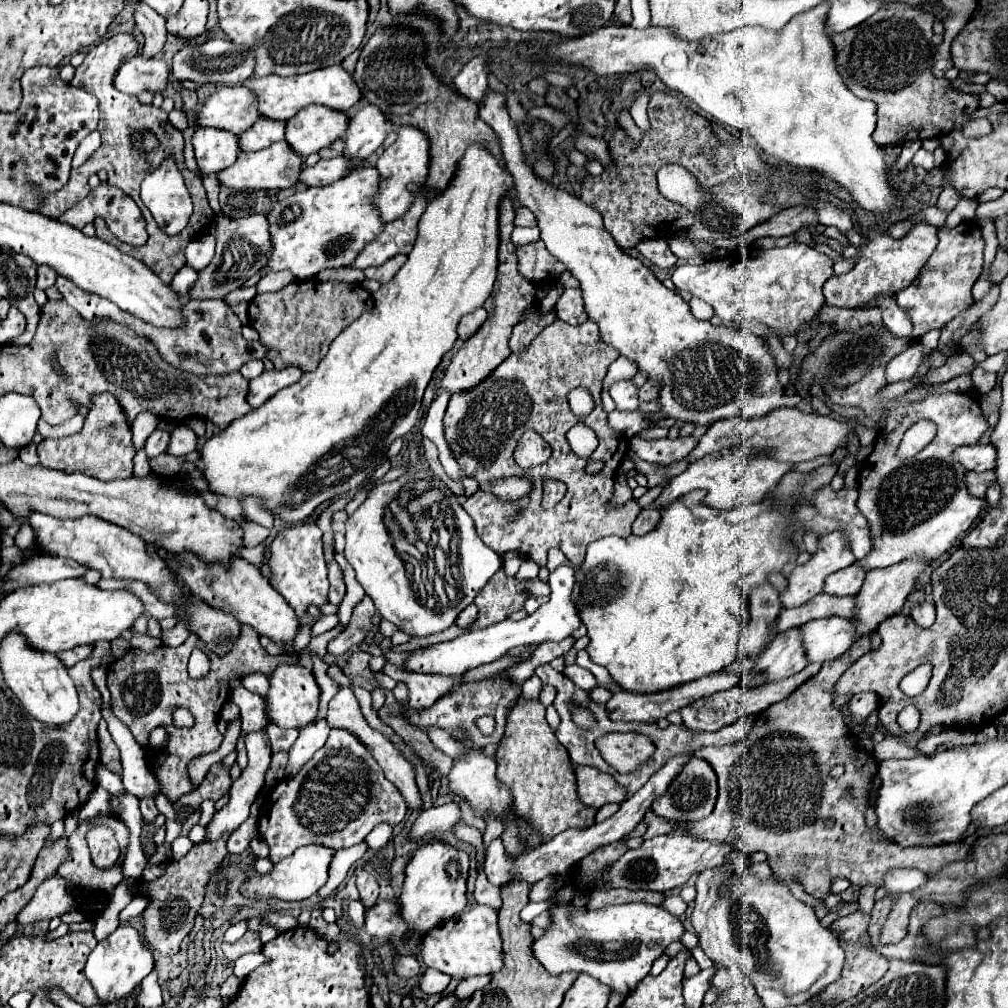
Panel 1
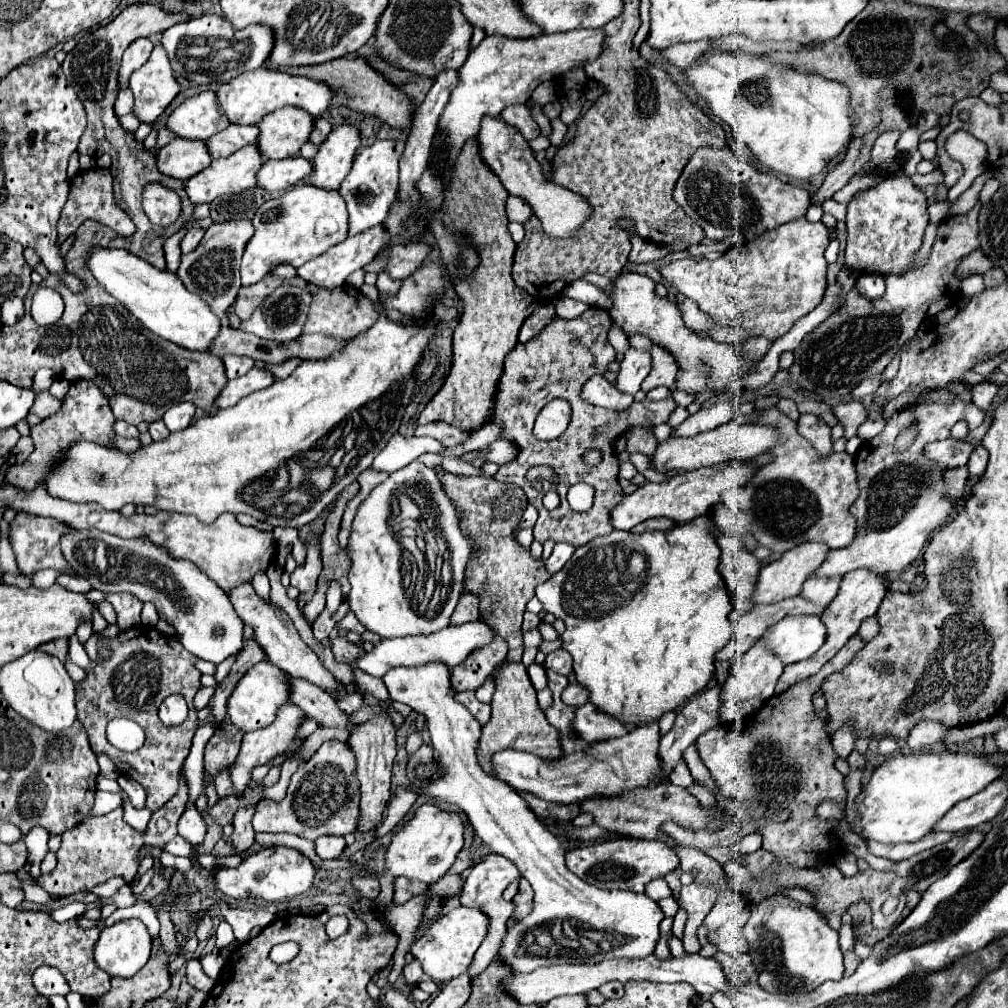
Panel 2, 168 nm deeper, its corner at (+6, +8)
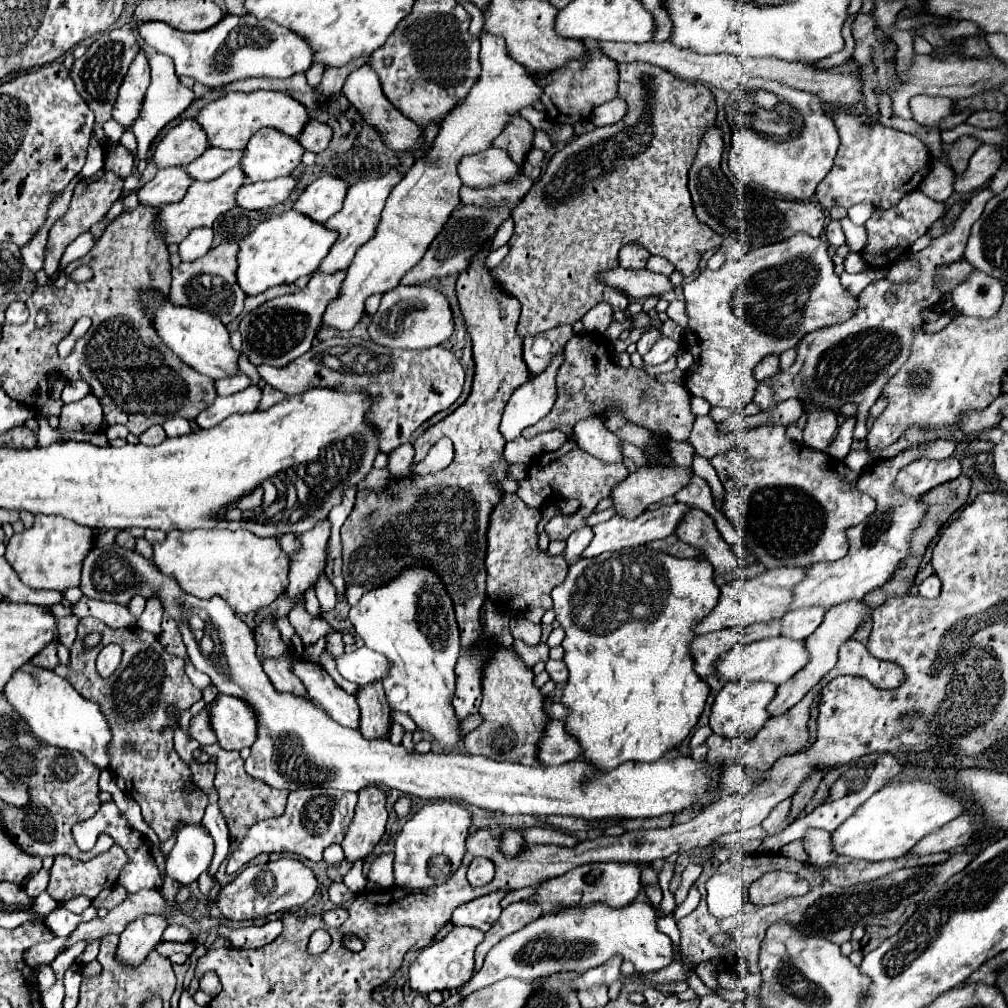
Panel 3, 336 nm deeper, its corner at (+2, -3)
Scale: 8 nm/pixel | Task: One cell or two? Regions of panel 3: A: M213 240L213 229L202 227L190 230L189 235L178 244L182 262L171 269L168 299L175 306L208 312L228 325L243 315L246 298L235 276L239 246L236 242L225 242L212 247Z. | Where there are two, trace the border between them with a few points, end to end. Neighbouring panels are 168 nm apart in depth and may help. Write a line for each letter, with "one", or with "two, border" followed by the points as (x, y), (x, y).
A: two, border (212, 247), (198, 257), (182, 260)

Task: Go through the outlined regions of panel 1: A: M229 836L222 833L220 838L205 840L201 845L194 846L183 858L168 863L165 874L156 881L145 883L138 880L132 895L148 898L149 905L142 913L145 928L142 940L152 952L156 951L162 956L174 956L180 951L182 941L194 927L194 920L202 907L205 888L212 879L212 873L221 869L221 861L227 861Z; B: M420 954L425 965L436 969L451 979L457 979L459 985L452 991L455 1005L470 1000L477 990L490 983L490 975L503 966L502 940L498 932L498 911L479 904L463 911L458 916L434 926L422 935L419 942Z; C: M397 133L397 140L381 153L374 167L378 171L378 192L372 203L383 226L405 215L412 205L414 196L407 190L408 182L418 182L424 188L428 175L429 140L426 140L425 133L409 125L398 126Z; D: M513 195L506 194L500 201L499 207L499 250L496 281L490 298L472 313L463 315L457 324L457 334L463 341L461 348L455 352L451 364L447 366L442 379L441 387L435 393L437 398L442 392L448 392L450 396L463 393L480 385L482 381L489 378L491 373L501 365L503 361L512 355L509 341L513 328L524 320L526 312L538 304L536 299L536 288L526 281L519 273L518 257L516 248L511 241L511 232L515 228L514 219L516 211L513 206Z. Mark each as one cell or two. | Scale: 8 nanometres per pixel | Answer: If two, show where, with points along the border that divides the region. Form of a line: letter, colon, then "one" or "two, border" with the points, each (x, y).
A: one
B: two, border (489, 976), (468, 976), (459, 982)
C: one
D: two, border (483, 306), (487, 314), (475, 331), (463, 342)

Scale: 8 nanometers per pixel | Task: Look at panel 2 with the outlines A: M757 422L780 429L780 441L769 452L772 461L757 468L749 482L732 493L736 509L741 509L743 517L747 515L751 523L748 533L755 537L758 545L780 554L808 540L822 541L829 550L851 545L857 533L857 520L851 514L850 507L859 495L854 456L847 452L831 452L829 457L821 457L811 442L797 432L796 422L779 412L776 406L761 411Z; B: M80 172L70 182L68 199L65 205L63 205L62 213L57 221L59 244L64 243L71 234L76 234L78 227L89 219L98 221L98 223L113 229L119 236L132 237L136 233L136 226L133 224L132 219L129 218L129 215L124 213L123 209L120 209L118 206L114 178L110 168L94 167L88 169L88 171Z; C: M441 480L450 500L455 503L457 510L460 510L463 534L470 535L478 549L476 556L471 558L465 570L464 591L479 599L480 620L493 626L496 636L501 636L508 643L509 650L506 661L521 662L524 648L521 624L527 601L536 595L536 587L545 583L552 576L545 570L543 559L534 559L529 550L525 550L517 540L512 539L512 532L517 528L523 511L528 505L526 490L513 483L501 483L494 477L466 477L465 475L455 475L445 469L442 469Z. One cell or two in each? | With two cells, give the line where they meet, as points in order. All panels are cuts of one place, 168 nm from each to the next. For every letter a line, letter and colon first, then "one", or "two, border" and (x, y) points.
A: one
B: one
C: one

